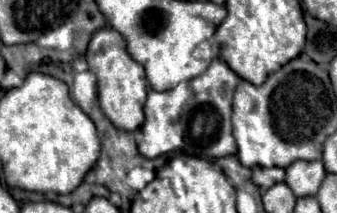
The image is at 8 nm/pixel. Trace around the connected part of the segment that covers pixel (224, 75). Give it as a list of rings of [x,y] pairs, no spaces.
[[[214,59],[208,69],[198,75],[196,79],[190,79],[184,85],[178,85],[176,89],[170,91],[148,91],[148,101],[144,105],[144,115],[146,121],[140,127],[140,141],[136,141],[139,153],[142,153],[146,159],[154,159],[160,157],[164,153],[172,153],[172,151],[182,151],[188,155],[196,155],[196,157],[212,157],[212,159],[220,159],[220,157],[228,157],[228,155],[236,155],[236,141],[232,137],[232,93],[236,91],[236,85],[240,83],[240,77],[236,77],[236,73],[232,73],[232,69],[228,69],[228,65],[222,59]]]

